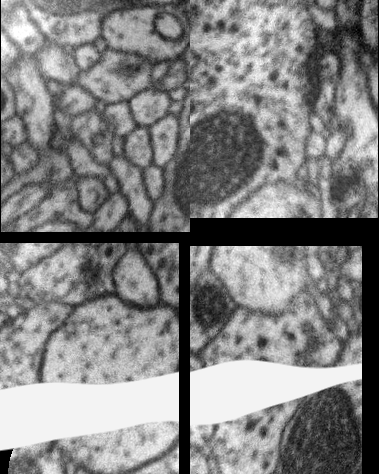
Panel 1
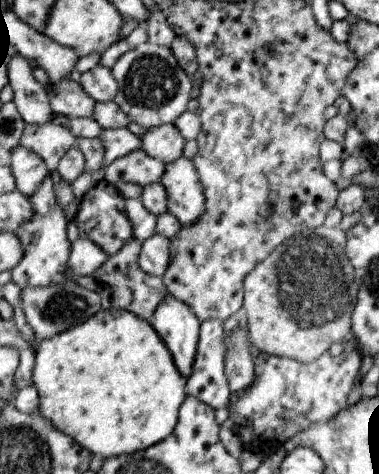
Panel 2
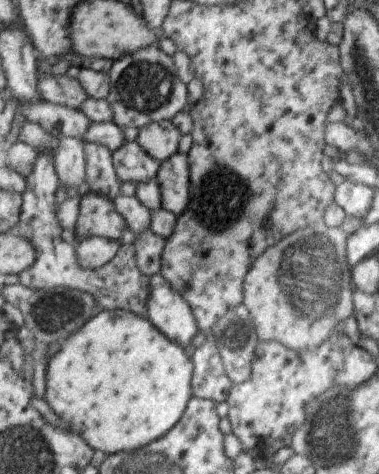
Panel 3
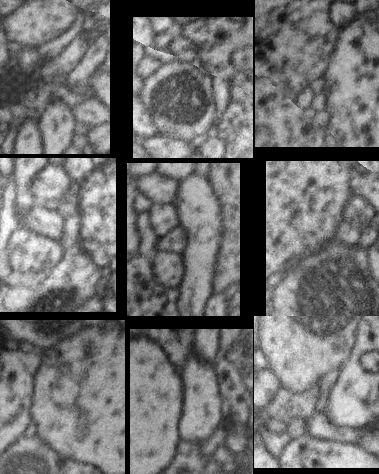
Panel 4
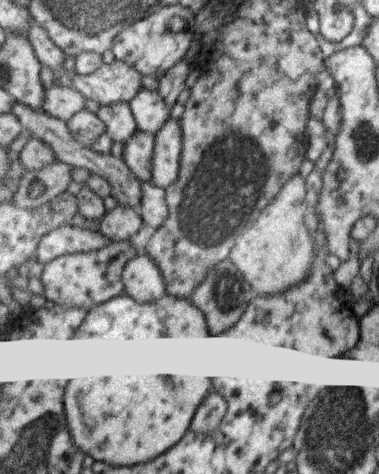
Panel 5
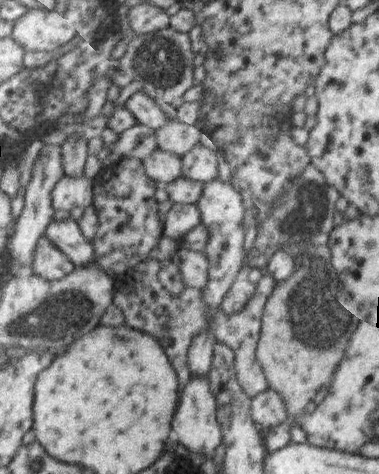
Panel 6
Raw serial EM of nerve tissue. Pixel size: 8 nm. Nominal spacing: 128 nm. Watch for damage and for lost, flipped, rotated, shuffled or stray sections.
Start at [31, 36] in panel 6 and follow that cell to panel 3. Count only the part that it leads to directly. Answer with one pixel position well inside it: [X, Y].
[102, 28]

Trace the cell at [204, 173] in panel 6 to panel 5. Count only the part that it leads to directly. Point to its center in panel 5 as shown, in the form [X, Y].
[152, 113]

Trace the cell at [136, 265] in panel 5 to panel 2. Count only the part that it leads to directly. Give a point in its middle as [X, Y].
[176, 321]

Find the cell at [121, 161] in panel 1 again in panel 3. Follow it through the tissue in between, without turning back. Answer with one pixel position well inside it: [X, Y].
[151, 248]

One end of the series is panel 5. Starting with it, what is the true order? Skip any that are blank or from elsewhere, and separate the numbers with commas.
5, 1, 3, 2, 4, 6

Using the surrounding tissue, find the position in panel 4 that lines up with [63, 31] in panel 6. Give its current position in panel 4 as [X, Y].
[46, 23]

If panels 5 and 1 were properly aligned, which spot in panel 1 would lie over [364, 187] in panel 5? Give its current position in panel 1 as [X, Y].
[361, 189]

